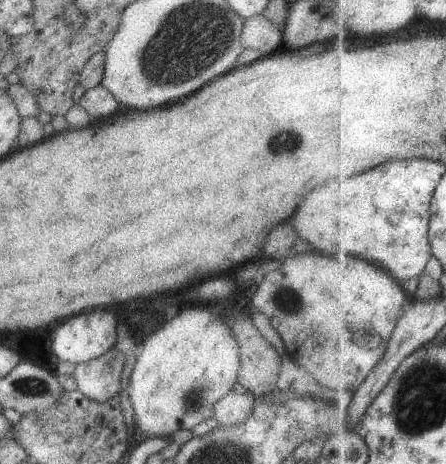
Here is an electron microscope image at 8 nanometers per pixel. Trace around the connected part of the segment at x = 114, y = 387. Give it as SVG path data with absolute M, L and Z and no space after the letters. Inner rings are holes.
M113 348L99 358L77 363L72 375L86 397L104 403L120 392L124 364L125 354Z

